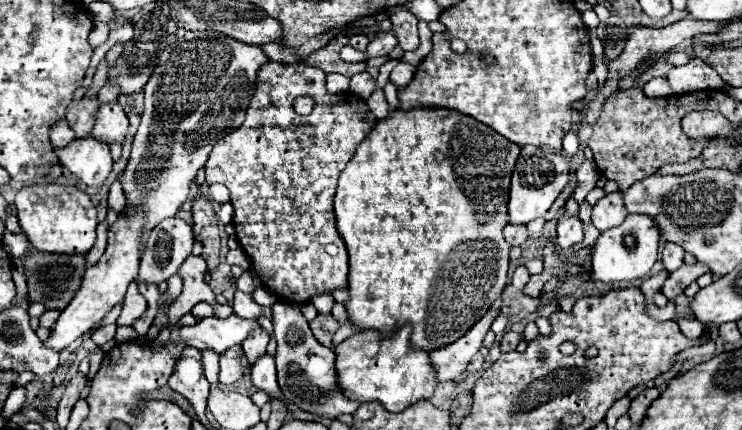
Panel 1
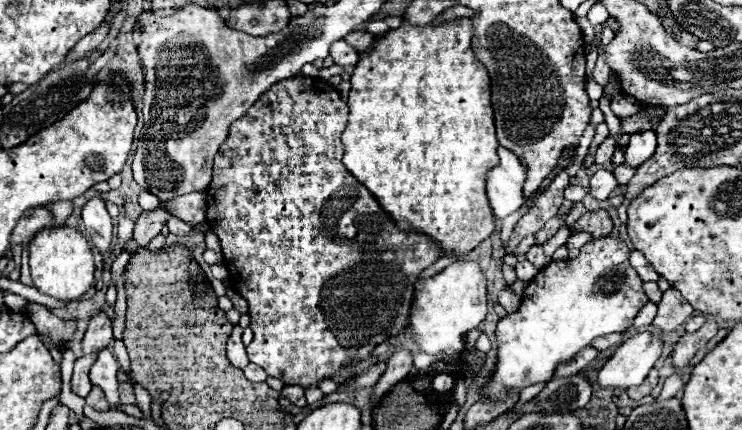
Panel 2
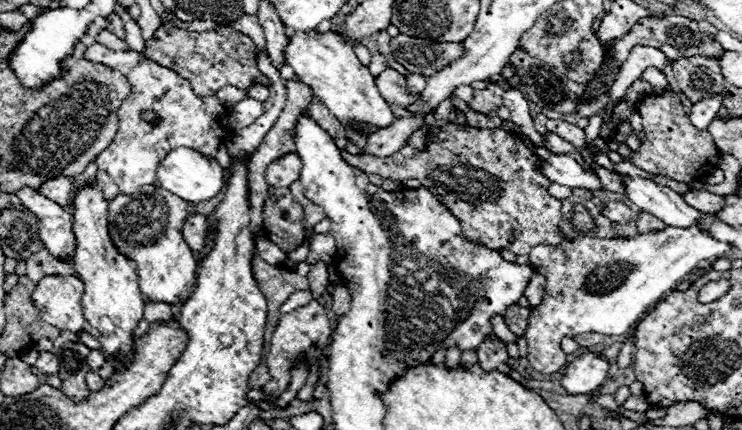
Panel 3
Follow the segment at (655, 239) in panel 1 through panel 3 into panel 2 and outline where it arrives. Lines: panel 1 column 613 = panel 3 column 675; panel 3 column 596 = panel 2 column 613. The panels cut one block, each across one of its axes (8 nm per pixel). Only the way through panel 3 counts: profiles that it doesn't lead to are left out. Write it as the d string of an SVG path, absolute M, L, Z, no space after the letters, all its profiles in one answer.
M606 236L592 240L580 249L578 258L548 264L524 290L518 312L504 316L496 326L498 364L492 382L482 390L482 398L490 396L492 402L504 402L510 388L524 390L526 386L532 386L536 382L552 380L554 368L560 362L572 360L572 356L590 346L594 338L614 332L626 332L646 304L648 296L642 290L642 282L636 270L632 270L630 266L630 248L620 238Z

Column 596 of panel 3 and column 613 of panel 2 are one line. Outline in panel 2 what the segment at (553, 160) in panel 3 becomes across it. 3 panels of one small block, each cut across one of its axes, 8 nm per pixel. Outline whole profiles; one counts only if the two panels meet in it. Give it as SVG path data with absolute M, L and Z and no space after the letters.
M598 170L592 178L590 178L590 196L598 202L606 200L610 196L610 192L616 188L616 178L612 176L612 172L608 170Z

